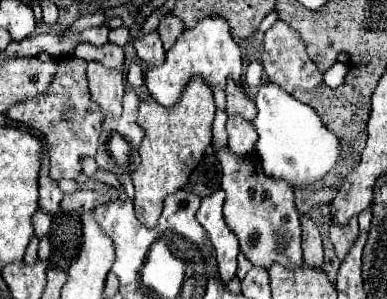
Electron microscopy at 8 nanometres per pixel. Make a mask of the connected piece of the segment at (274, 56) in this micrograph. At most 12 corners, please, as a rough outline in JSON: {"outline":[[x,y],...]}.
{"outline":[[275,22],[265,32],[263,68],[287,92],[315,88],[321,70],[297,32]]}

